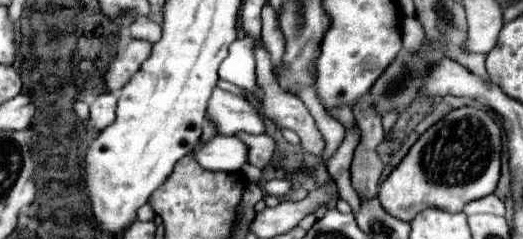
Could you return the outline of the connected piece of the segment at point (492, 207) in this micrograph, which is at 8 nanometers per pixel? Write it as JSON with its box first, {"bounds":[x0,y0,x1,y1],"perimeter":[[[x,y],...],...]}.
{"bounds":[463,195,505,217],"perimeter":[[[487,195],[487,197],[481,197],[477,201],[471,201],[465,205],[463,213],[467,217],[471,215],[477,215],[477,213],[491,213],[491,215],[505,215],[505,205],[501,203],[501,199],[497,195]]]}

